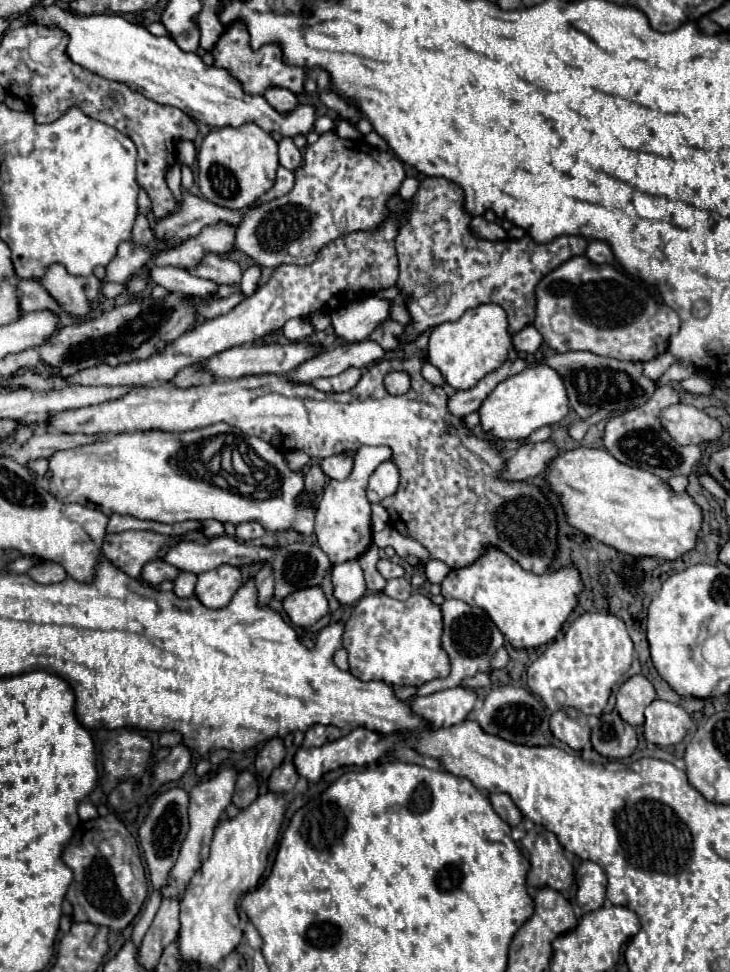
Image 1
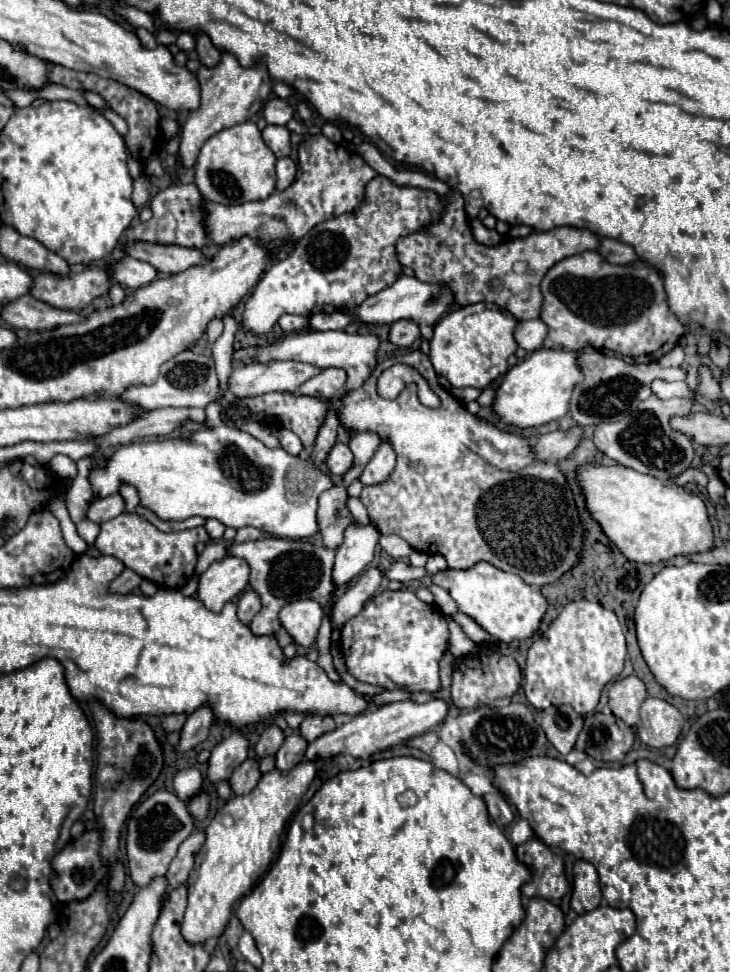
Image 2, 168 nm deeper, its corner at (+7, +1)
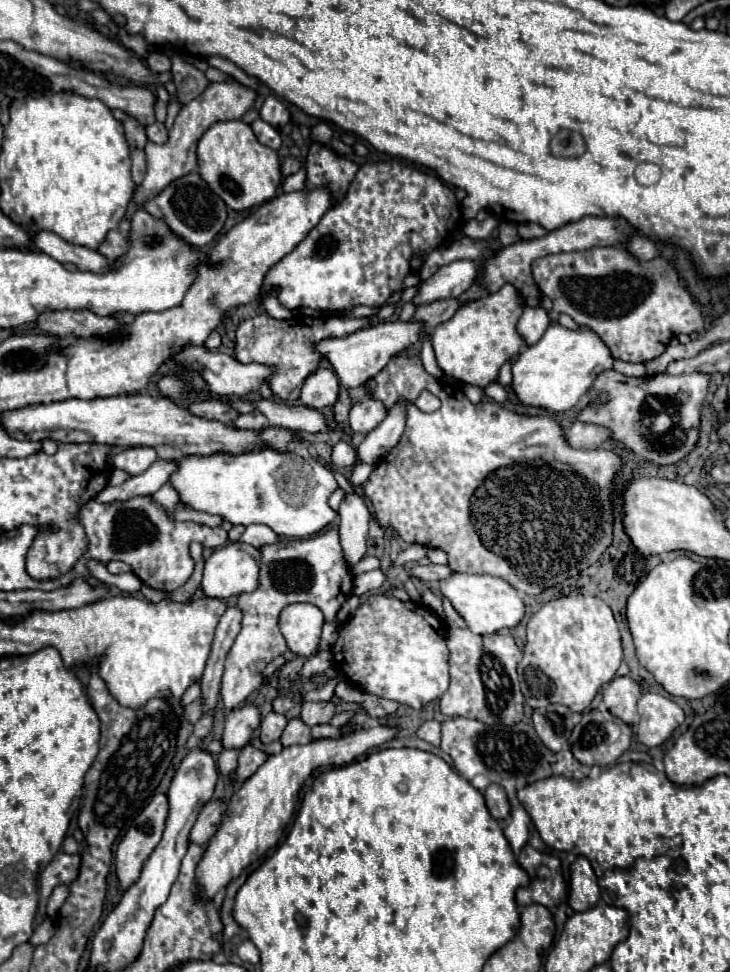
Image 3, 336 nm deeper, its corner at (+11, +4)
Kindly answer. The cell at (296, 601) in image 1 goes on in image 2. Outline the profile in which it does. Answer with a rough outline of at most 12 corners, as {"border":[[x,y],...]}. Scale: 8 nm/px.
{"border":[[290,602],[280,622],[298,646],[316,642],[322,606]]}

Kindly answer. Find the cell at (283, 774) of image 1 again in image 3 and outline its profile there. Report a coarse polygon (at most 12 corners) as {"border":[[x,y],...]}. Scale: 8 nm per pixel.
{"border":[[302,719],[288,721],[282,747],[310,743],[310,727]]}

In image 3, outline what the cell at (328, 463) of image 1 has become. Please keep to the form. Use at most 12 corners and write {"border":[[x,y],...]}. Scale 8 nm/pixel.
{"border":[[338,441],[332,447],[332,465],[352,467],[356,451],[350,443]]}

